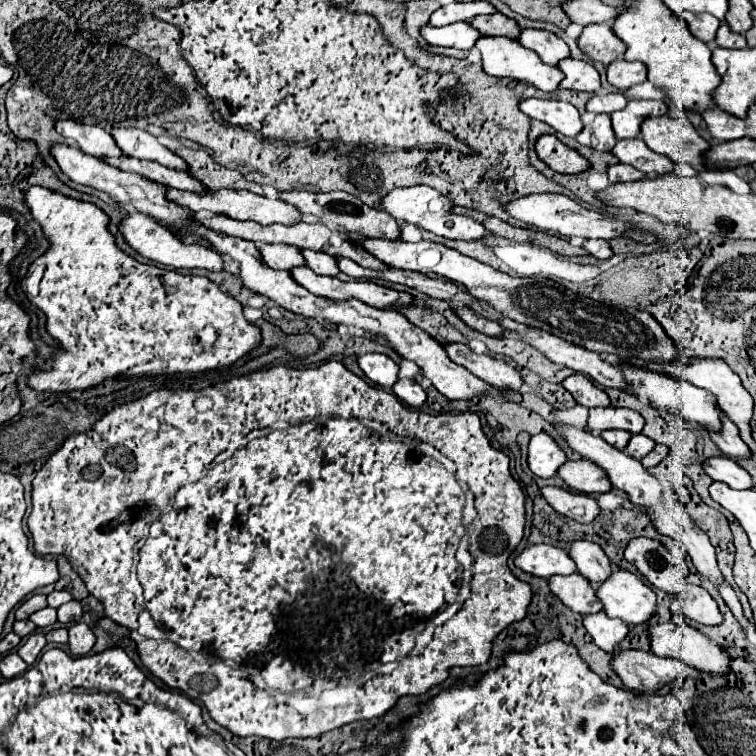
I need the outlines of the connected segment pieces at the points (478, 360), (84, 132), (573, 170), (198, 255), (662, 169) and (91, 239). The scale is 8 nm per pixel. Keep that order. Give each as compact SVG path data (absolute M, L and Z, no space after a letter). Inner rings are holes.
M452 343L444 347L450 355L450 359L462 367L466 367L470 373L474 373L484 383L500 389L500 391L514 391L518 393L524 387L524 379L516 367L506 363L504 359L492 357L492 355L478 355L470 347L462 343Z
M58 119L58 123L54 123L54 127L64 139L76 143L88 155L94 155L94 157L122 155L114 137L100 127L84 125L84 123L72 121L72 119Z
M542 135L536 141L536 153L552 171L562 175L578 175L590 169L588 159L584 159L578 151L566 147L554 135Z
M134 211L130 215L126 215L122 221L120 221L120 231L124 235L124 241L134 249L138 251L142 257L150 259L150 261L156 261L156 263L162 263L162 265L170 265L170 267L176 267L176 269L208 269L208 271L222 271L222 259L216 251L212 249L206 249L202 245L196 245L196 243L182 243L178 241L164 225L160 225L158 221L146 217L144 213L140 211Z
M642 139L618 141L614 145L612 153L622 163L628 163L628 165L632 165L632 167L640 169L642 173L648 173L648 175L664 175L664 173L674 169L672 159L668 159L666 155L654 153L652 149L648 149L648 145Z
M42 187L26 191L26 203L34 219L44 227L44 235L52 247L46 257L46 273L40 283L40 295L30 301L48 317L48 333L64 341L64 353L56 353L40 371L32 373L28 385L36 391L72 391L88 389L102 383L106 377L136 377L136 375L164 375L164 373L202 373L232 365L244 357L260 339L258 327L250 325L242 315L242 305L222 293L212 281L200 275L180 275L156 265L142 265L116 247L112 233L106 229L108 215L94 203L64 197ZM212 325L216 329L214 349L204 353L196 331Z

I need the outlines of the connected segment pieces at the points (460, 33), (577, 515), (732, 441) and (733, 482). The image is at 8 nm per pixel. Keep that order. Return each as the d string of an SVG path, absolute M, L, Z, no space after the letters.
M452 23L448 27L422 27L422 35L430 45L442 45L442 47L454 47L454 49L472 49L482 37L480 31L470 27L470 23Z
M544 487L542 495L558 513L576 519L578 523L592 523L592 519L596 519L600 513L596 499L586 493L570 493L560 487Z
M722 413L722 431L718 431L718 435L712 435L712 441L728 457L738 457L738 455L744 457L748 453L748 445L738 435L738 427L724 413Z
M726 457L706 459L704 469L714 481L722 481L732 489L752 489L754 487L750 473Z

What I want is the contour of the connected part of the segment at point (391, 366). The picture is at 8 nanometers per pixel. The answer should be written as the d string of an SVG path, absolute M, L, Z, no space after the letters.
M366 353L358 357L358 365L364 371L364 375L380 387L390 389L398 379L398 365L388 355Z

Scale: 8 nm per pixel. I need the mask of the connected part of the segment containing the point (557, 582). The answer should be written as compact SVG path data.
M580 573L568 575L568 577L562 577L562 575L550 577L550 589L566 607L570 607L580 615L602 611L602 603L596 597L596 589Z

